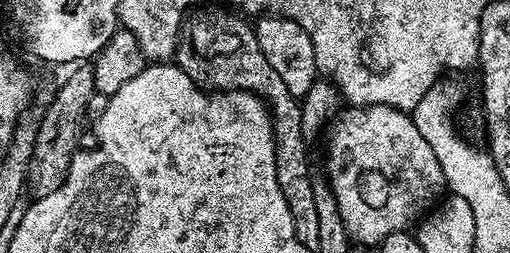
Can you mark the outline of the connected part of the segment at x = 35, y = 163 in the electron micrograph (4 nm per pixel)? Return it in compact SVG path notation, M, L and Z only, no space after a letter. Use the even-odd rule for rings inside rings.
M85 63L74 69L77 70L58 87L57 94L50 99L49 106L41 113L39 135L35 139L35 151L31 155L27 178L28 192L33 192L37 197L46 197L51 195L51 191L59 191L59 187L63 187L73 156L79 151L77 136L81 133L89 100L93 93L97 92L93 82L92 64Z

